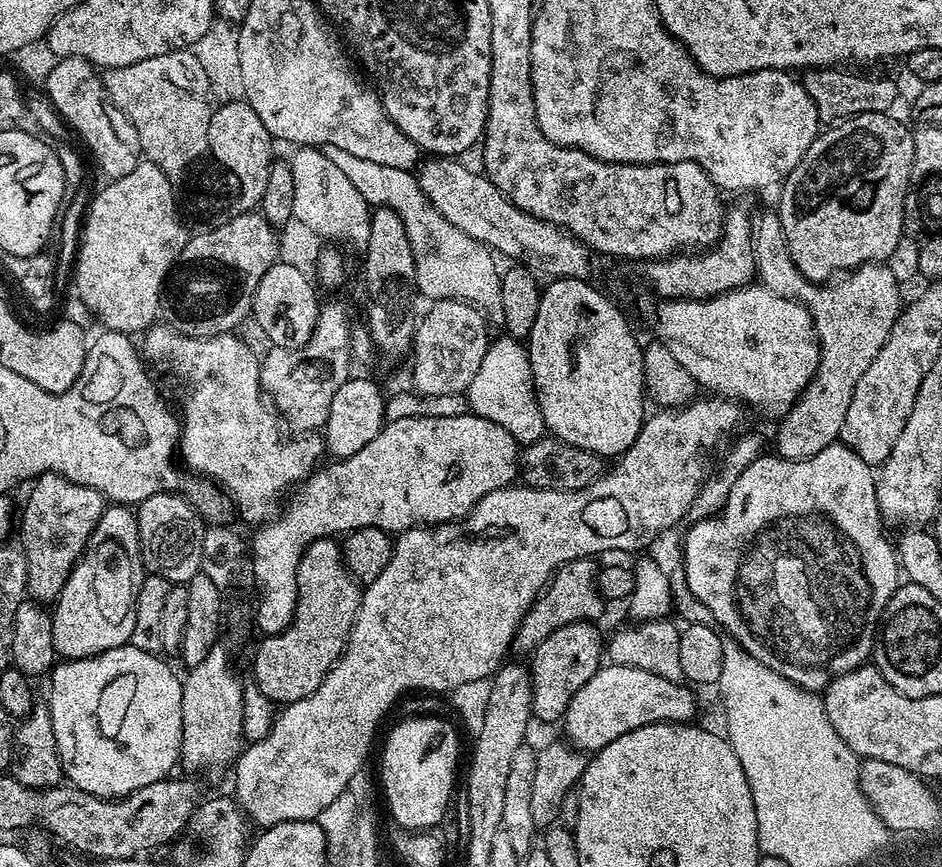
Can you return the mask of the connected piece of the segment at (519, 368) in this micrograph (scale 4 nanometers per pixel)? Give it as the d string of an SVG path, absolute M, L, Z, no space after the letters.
M507 334L500 336L489 343L482 364L468 387L466 399L473 415L502 426L521 445L532 444L545 435L546 429L537 405L528 349L517 337Z

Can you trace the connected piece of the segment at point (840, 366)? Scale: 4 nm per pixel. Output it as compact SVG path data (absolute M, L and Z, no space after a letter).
M775 211L755 213L752 216L752 249L756 255L756 276L764 287L774 290L774 294L782 294L782 298L798 301L810 314L812 325L816 327L816 340L820 343L820 354L815 361L816 373L804 385L804 391L792 404L786 415L779 417L776 428L775 455L783 460L805 460L814 458L826 446L837 443L840 439L842 422L846 422L846 410L850 410L850 398L854 398L854 386L858 386L858 378L870 366L870 362L882 350L894 322L902 311L900 300L900 284L896 276L884 262L861 264L847 274L833 279L831 282L808 280L794 266L788 253L786 238L782 234L780 217Z

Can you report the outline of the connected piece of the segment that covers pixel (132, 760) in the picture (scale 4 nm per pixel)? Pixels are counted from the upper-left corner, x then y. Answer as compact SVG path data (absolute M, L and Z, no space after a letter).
M131 646L106 650L97 656L87 656L81 660L64 660L57 663L50 673L52 679L52 697L46 700L52 721L54 722L54 738L58 738L58 754L64 767L67 783L73 788L81 788L95 796L119 798L129 796L134 790L142 790L142 786L150 786L150 782L158 782L169 775L172 767L177 767L182 746L182 680L166 661L155 652L138 650Z

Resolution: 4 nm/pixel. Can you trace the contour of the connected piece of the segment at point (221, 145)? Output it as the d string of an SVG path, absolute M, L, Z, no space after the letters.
M237 98L229 104L224 104L213 111L210 118L210 134L208 135L208 148L216 148L216 156L240 176L244 183L244 205L249 210L259 205L262 194L266 194L266 182L270 178L270 170L274 163L272 157L274 141L272 135L262 126L262 118L254 114L254 110L243 99Z

